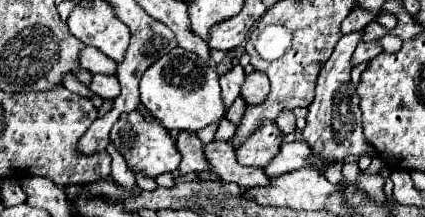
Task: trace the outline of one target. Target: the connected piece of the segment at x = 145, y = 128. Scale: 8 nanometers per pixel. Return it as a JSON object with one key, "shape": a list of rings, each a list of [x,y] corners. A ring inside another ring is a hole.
{"shape":[[[139,110],[119,116],[119,120],[115,122],[115,126],[111,130],[111,140],[113,140],[113,146],[117,146],[119,154],[125,156],[125,160],[133,172],[143,172],[143,174],[155,178],[163,172],[177,170],[177,166],[181,162],[181,154],[175,146],[171,132],[167,132],[167,128],[157,118],[147,120]]]}

